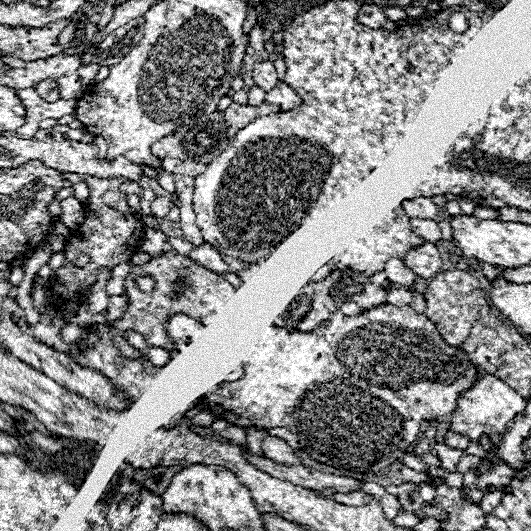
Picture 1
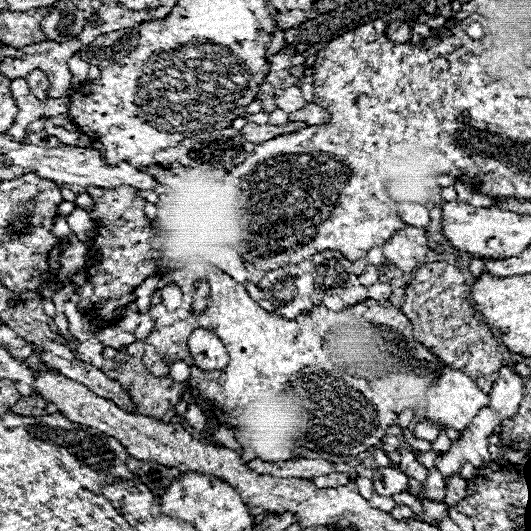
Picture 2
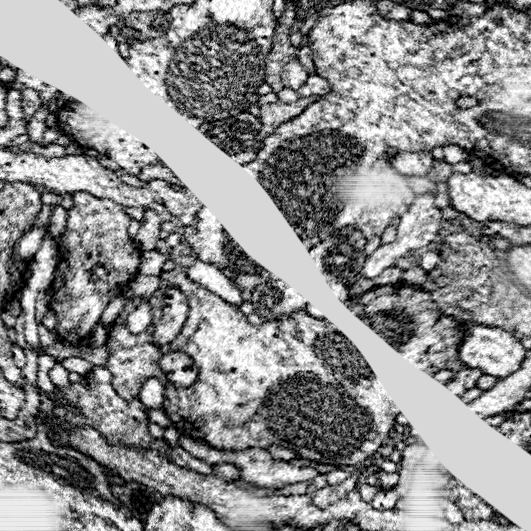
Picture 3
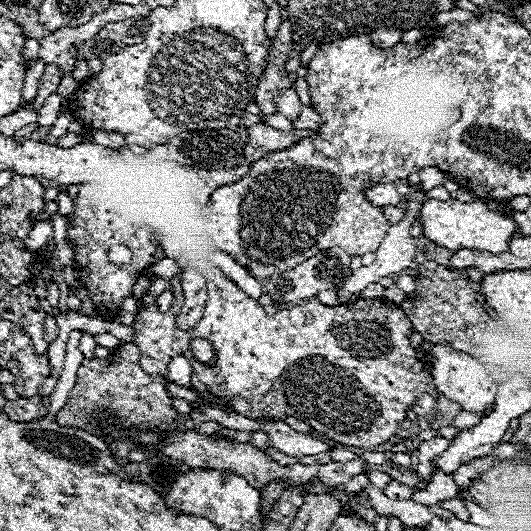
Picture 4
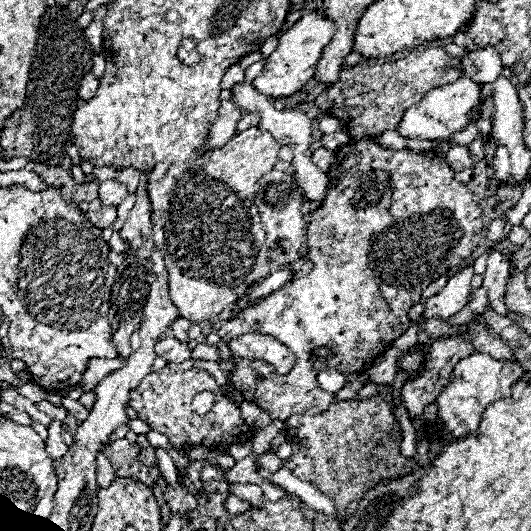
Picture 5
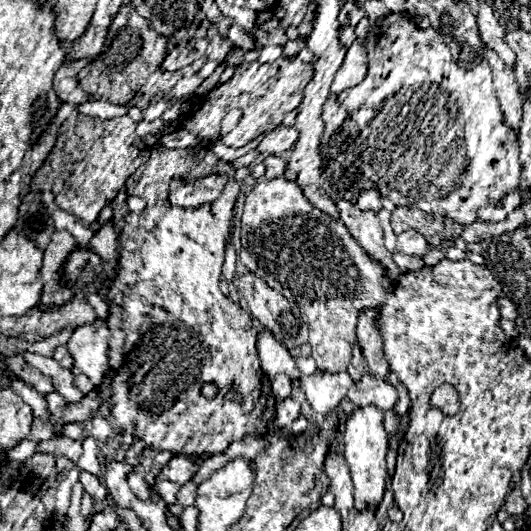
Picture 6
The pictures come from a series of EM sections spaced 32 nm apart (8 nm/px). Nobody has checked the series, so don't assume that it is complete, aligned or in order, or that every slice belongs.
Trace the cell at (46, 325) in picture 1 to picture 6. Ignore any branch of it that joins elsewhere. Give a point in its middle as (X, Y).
(154, 111)

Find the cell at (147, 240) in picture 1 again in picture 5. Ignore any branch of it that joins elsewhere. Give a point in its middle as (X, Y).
(203, 350)

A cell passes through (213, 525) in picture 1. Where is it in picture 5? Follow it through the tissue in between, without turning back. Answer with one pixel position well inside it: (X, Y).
(474, 381)

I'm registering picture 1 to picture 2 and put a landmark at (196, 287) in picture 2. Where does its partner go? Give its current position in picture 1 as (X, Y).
(174, 277)

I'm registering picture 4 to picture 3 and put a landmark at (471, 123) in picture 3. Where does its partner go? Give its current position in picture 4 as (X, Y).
(451, 142)

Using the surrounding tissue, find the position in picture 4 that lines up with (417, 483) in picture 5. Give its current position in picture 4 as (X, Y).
(107, 472)

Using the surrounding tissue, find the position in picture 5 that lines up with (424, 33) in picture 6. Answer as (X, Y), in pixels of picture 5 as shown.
(22, 357)

